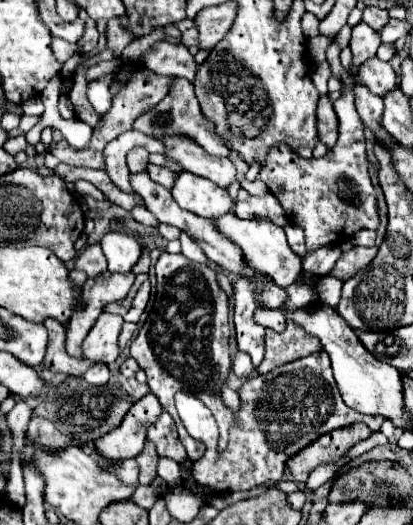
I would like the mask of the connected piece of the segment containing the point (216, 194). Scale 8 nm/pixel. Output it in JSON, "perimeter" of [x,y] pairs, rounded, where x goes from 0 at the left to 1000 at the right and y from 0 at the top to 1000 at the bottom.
{"perimeter":[[[450,326],[431,330],[431,341],[416,356],[416,375],[441,398],[499,417],[528,417],[557,406],[571,387],[547,360]]]}

